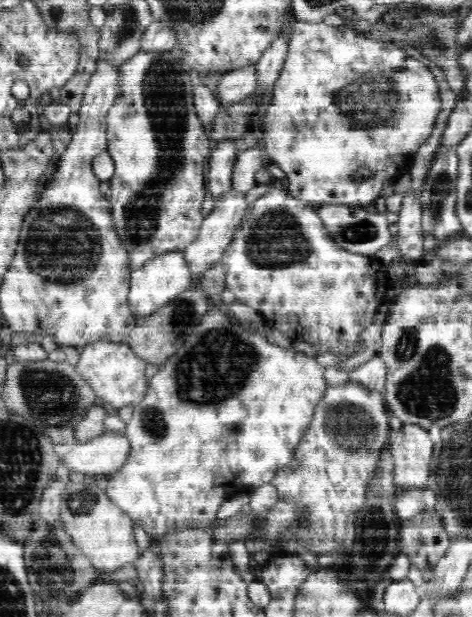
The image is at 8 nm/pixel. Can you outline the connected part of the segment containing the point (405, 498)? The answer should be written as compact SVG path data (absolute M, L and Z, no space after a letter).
M428 487L424 489L395 491L394 509L396 517L400 520L414 518L420 514L436 514L436 494Z

